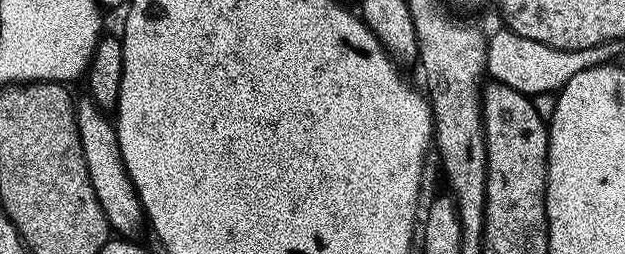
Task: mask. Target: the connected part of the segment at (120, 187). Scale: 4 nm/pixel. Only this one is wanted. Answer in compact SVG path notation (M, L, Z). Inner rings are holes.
M84 99L76 104L75 118L81 135L81 152L85 154L85 167L89 171L89 183L93 183L93 192L97 194L97 203L101 203L107 224L116 234L135 235L145 225L143 205L123 162L116 122L107 117L110 116L96 101Z

